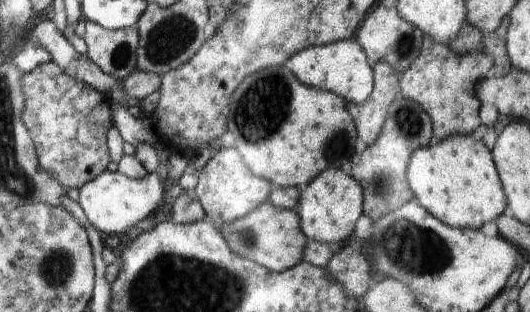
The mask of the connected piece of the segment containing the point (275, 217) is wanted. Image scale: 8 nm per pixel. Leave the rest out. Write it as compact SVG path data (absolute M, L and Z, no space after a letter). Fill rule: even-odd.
M266 201L254 211L250 211L246 217L219 227L222 237L226 239L232 253L236 253L242 259L254 261L268 271L278 273L294 267L302 262L302 251L308 241L302 229L300 229L300 217L292 211L276 207Z

